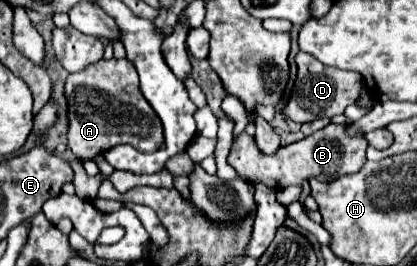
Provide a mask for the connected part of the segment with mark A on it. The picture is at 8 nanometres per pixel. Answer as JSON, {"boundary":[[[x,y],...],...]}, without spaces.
{"boundary":[[[101,59],[89,65],[85,71],[71,73],[65,83],[65,95],[69,103],[69,149],[81,159],[93,159],[119,143],[129,143],[137,151],[151,153],[161,145],[161,121],[149,103],[143,99],[141,89],[137,87],[137,71],[133,71],[133,63],[129,59]]]}

